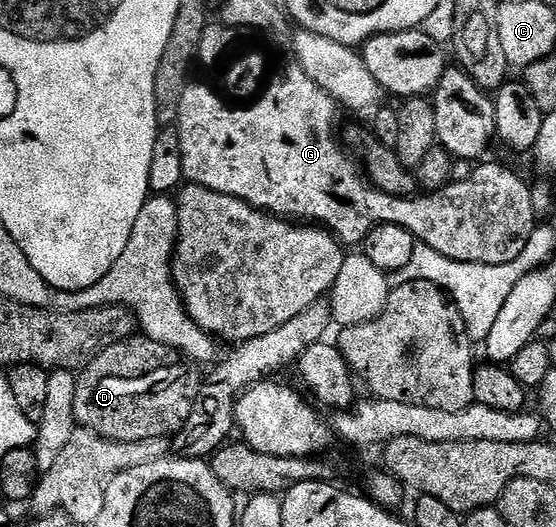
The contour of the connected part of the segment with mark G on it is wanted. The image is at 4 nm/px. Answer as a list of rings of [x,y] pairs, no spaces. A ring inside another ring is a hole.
[[[221,22],[212,23],[197,57],[198,67],[207,71],[207,84],[188,83],[181,94],[177,131],[184,181],[217,190],[217,194],[229,194],[284,220],[322,226],[344,246],[362,245],[369,230],[392,224],[405,226],[418,243],[459,264],[501,266],[513,262],[513,258],[521,258],[521,250],[529,246],[529,238],[537,226],[537,217],[531,197],[532,185],[526,184],[513,169],[503,164],[480,163],[473,168],[471,178],[428,192],[427,200],[385,194],[371,187],[360,165],[341,144],[339,149],[335,141],[337,105],[334,98],[321,90],[302,68],[287,69],[270,64],[261,53],[250,52],[239,36],[242,35],[236,29],[227,28]]]

